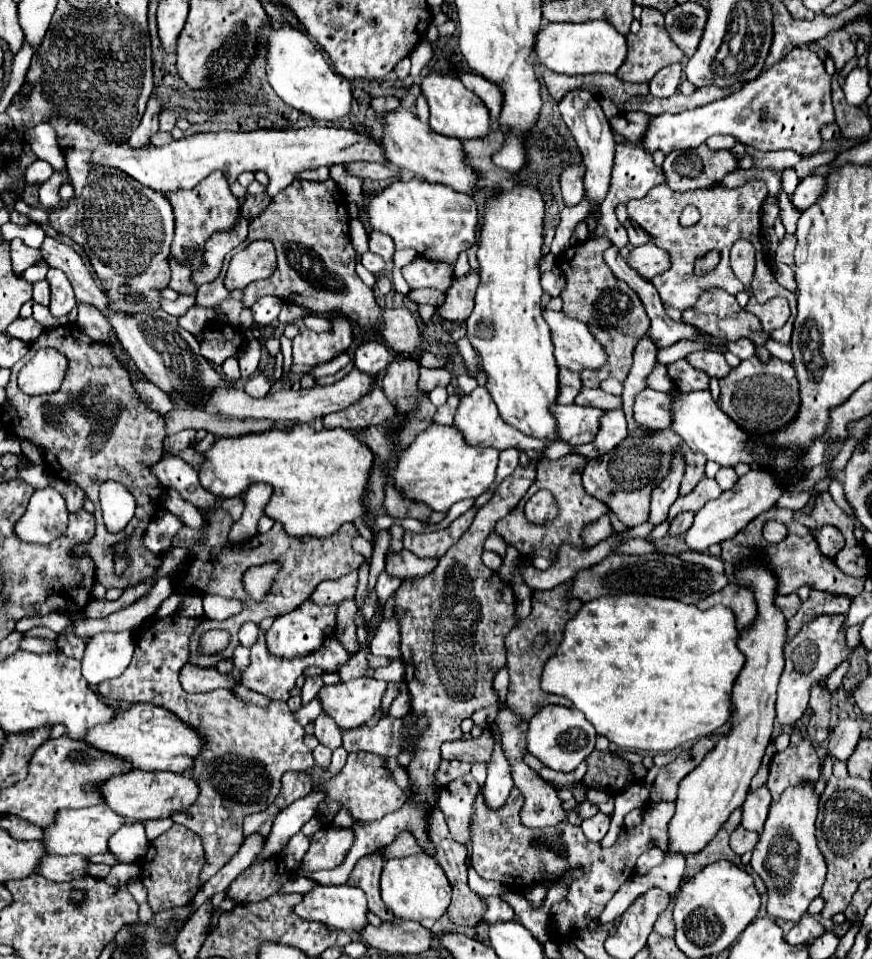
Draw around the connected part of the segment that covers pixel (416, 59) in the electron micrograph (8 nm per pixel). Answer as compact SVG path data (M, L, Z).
M424 38L424 42L414 48L410 58L412 58L412 72L410 72L410 76L418 76L420 70L432 60L432 44Z

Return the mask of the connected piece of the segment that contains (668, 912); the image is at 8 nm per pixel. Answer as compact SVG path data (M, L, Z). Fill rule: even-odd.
M675 893L671 895L671 901L668 907L659 915L656 920L656 926L654 926L654 932L666 936L666 938L674 937L675 924L673 920L673 907L675 903Z

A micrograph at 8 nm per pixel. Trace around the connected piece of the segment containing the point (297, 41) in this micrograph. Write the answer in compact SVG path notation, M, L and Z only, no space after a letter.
M282 24L268 34L268 82L274 92L292 108L316 120L340 120L352 110L352 86L346 78L332 72L330 64L314 42L300 30Z

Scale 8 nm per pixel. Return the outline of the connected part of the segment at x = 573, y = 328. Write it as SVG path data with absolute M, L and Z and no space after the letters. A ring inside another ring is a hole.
M544 310L544 320L552 332L554 356L560 368L582 372L600 370L606 364L606 350L602 350L602 344L590 334L584 322L552 310Z

